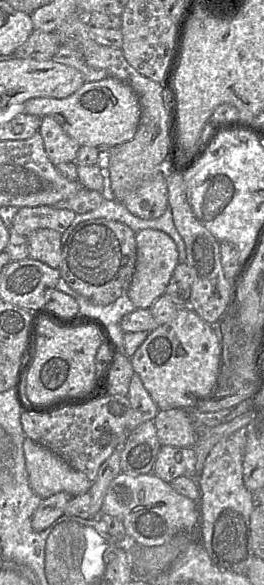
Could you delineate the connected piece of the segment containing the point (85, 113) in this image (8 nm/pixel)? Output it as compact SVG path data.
M107 77L100 81L85 82L72 95L63 99L56 98L32 98L23 103L24 112L43 119L51 115L61 124L64 131L82 146L96 148L112 148L124 142L130 141L136 131L140 120L140 103L135 91L126 83L115 78Z

